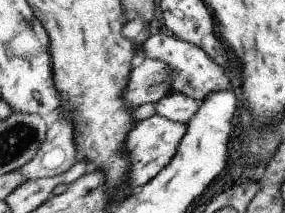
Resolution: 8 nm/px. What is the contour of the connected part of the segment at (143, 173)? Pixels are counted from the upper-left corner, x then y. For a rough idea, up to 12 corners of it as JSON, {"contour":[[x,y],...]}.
{"contour":[[158,114],[137,122],[125,151],[127,189],[156,178],[176,157],[185,123]]}

